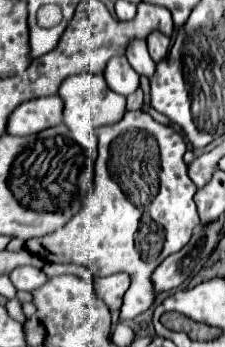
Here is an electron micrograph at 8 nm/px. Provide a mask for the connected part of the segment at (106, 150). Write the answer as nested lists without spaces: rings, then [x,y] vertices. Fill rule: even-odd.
[[[144,110],[126,112],[116,124],[102,126],[96,130],[98,136],[98,160],[94,190],[88,194],[82,210],[58,232],[46,238],[32,238],[26,248],[46,262],[56,264],[80,264],[86,266],[94,276],[110,276],[114,272],[126,272],[132,284],[124,298],[124,320],[136,318],[140,312],[150,308],[154,292],[150,290],[150,274],[174,252],[180,252],[192,238],[192,230],[200,224],[198,210],[194,204],[196,184],[188,176],[184,164],[186,142],[174,132],[174,128],[158,124]]]

